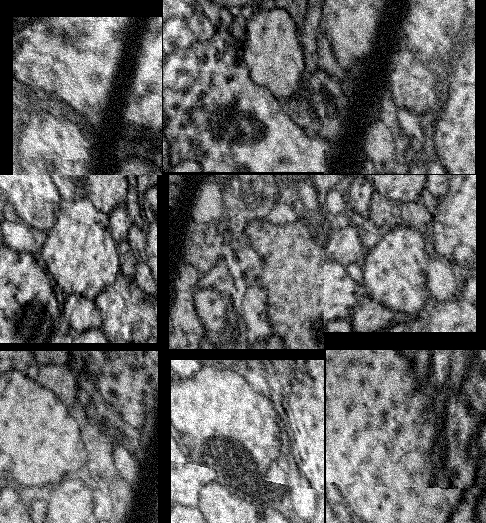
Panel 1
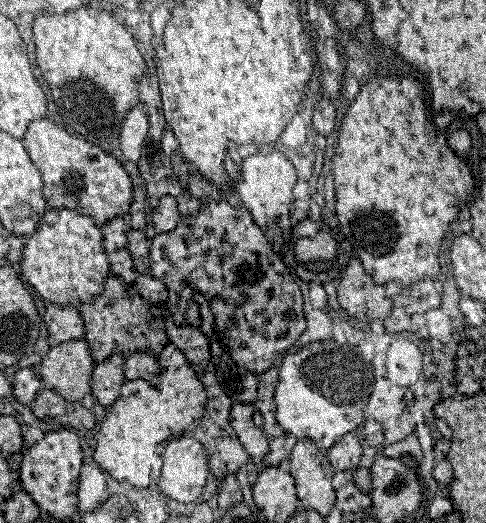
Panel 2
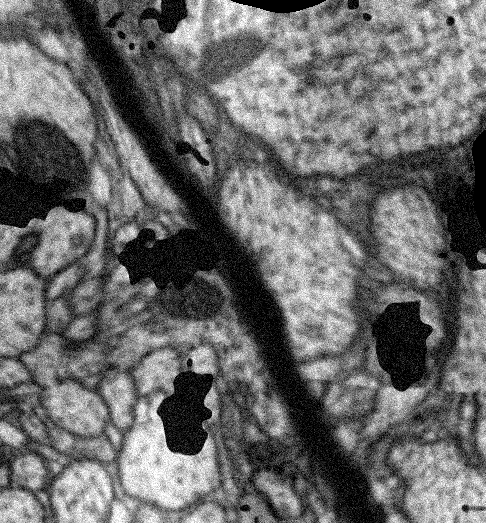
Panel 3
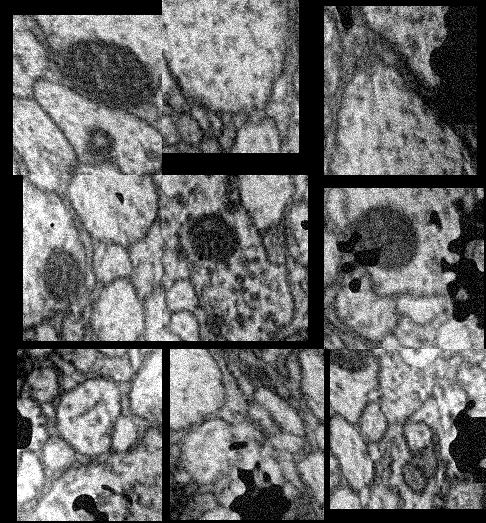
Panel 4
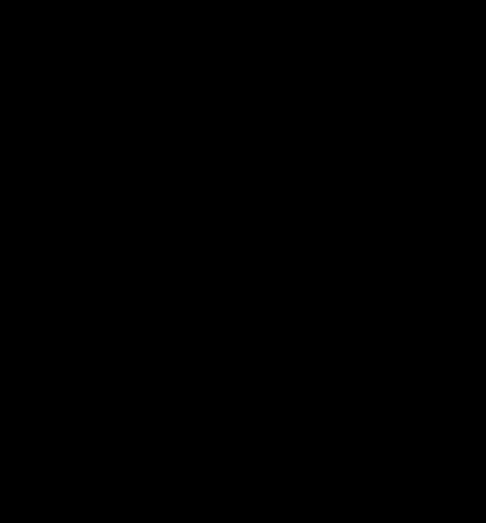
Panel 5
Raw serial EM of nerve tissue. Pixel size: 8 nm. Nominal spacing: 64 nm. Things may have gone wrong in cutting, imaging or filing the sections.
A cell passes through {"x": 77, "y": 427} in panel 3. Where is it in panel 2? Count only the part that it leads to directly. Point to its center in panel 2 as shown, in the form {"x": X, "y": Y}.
{"x": 69, "y": 368}

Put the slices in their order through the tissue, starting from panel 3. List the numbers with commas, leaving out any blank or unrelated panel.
3, 4, 1, 2

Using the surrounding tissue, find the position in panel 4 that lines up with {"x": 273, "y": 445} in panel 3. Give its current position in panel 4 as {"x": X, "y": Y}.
{"x": 268, "y": 369}

